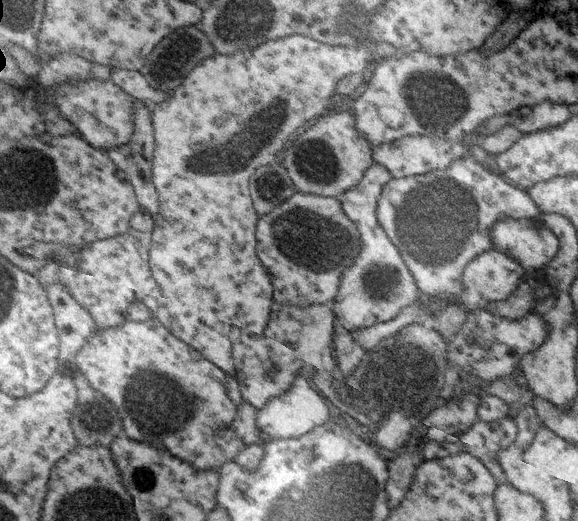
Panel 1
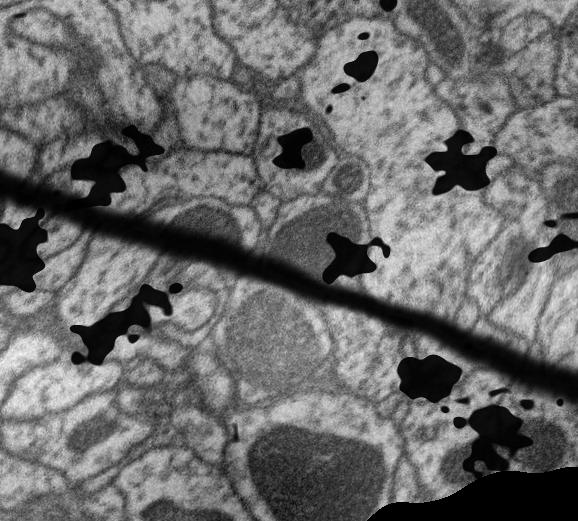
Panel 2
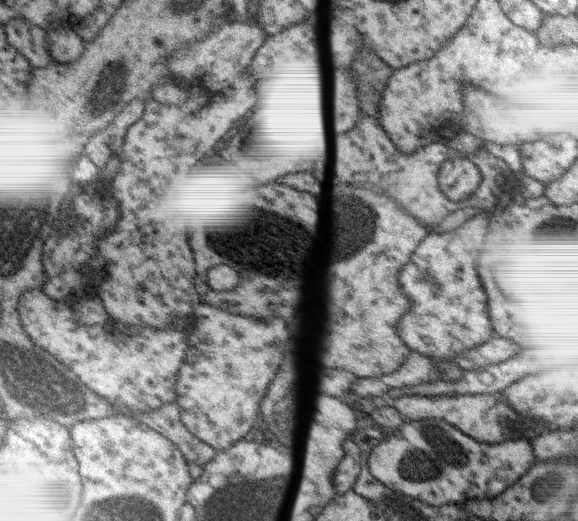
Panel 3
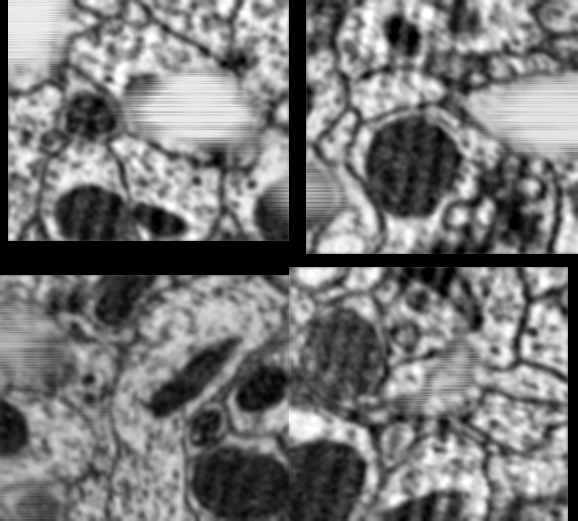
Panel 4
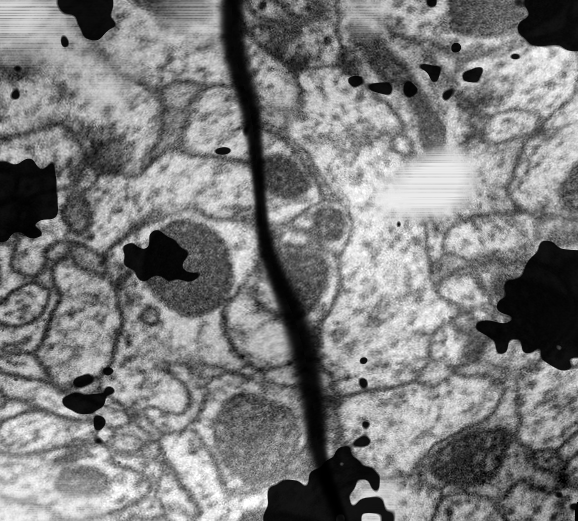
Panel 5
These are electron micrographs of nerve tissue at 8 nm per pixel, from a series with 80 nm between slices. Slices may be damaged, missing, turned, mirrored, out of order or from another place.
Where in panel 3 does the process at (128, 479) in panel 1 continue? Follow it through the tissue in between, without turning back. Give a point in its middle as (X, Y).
(135, 479)

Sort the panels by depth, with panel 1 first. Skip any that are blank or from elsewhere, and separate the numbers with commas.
1, 4, 2, 5, 3

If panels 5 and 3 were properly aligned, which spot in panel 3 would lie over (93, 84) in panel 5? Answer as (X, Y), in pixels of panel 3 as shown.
(452, 61)

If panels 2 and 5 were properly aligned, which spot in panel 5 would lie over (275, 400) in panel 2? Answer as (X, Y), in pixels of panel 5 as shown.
(251, 485)

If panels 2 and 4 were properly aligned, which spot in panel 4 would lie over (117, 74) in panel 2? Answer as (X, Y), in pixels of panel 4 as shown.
(473, 8)

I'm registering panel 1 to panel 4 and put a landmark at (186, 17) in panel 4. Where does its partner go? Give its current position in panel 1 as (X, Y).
(185, 317)

